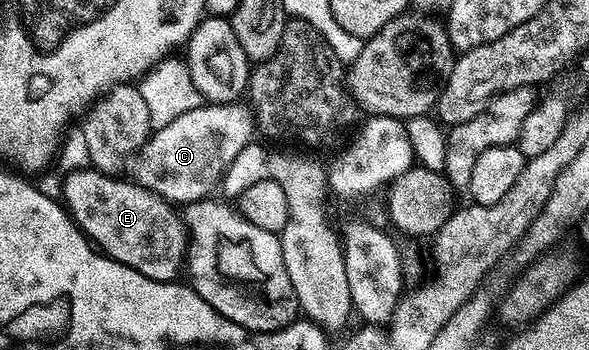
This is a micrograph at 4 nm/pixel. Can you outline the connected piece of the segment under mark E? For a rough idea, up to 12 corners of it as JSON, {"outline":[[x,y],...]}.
{"outline":[[91,166],[63,203],[112,260],[172,282],[190,235],[171,203]]}

